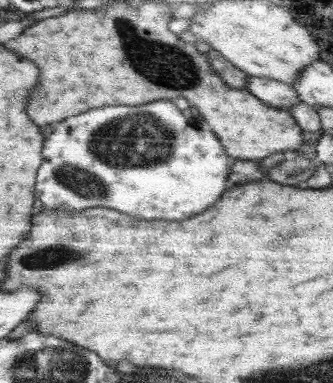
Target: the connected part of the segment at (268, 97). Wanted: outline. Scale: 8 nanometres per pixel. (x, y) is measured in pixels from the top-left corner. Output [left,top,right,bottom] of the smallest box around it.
[247,77,301,109]

